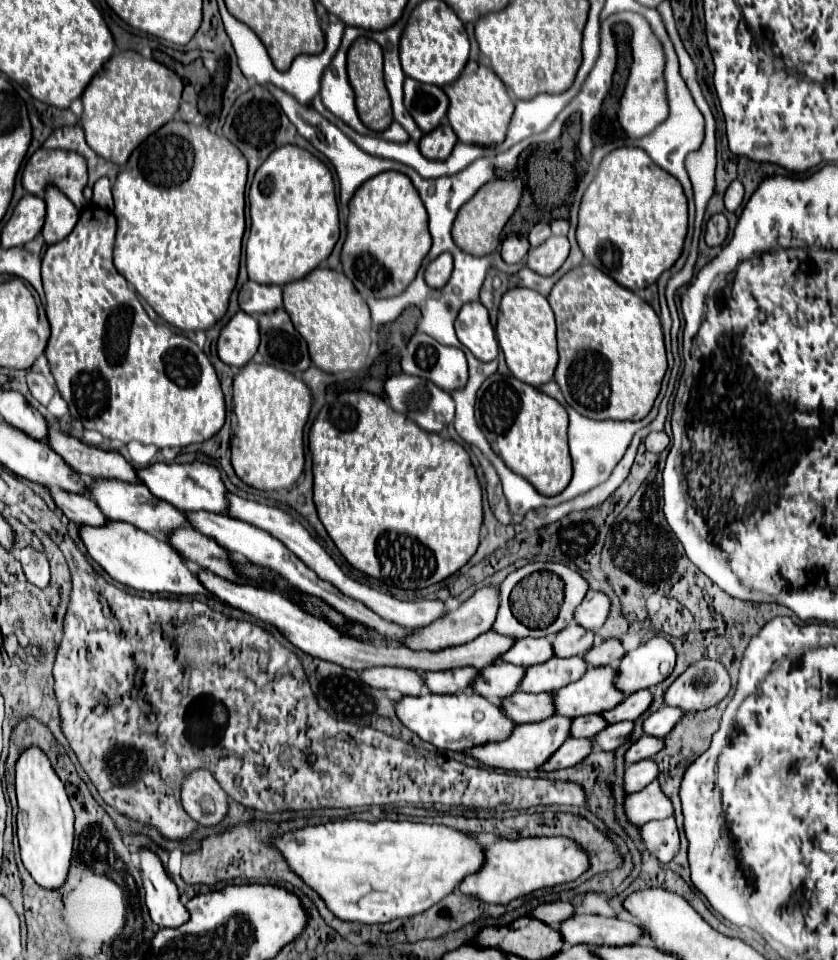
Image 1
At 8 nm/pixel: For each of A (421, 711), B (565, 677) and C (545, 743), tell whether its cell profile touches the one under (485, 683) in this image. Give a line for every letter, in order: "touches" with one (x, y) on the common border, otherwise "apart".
A: touches (483, 696)
B: touches (521, 679)
C: apart

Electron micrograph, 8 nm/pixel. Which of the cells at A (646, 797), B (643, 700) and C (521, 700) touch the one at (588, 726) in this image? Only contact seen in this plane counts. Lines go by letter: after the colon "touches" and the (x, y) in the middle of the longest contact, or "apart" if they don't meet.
A: apart
B: touches (604, 718)
C: apart

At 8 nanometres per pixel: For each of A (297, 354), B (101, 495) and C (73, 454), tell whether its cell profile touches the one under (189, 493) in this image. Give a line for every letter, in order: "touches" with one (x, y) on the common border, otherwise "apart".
A: apart
B: touches (161, 499)
C: touches (139, 476)

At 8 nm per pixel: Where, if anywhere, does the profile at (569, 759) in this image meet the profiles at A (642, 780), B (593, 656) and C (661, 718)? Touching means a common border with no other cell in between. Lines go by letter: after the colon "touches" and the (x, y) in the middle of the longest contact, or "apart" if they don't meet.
A: apart
B: apart
C: apart

